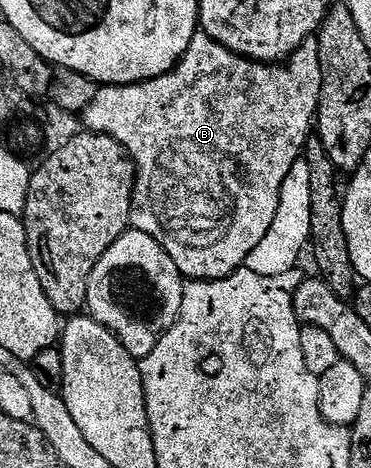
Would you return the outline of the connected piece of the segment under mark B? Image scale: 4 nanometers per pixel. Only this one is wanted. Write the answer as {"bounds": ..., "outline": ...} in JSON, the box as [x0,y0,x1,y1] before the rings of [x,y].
{"bounds":[82,31,322,281],"outline":[[[197,31],[194,39],[190,43],[190,47],[186,51],[183,59],[171,69],[166,75],[155,77],[149,81],[139,81],[137,85],[106,85],[97,88],[94,103],[90,103],[90,107],[82,115],[82,121],[85,121],[87,128],[94,133],[105,133],[114,139],[118,139],[118,143],[122,143],[122,147],[126,147],[126,151],[132,157],[132,162],[136,164],[136,190],[132,196],[132,220],[131,228],[142,231],[146,235],[150,235],[150,239],[154,239],[164,248],[166,255],[170,255],[170,259],[174,259],[174,263],[178,267],[178,271],[185,278],[193,281],[217,281],[223,277],[229,277],[231,273],[237,269],[243,269],[247,266],[250,251],[254,251],[254,247],[258,247],[258,243],[262,243],[266,231],[270,231],[270,223],[274,223],[274,215],[278,215],[278,203],[282,195],[282,183],[286,183],[286,175],[290,175],[290,167],[294,167],[296,161],[301,160],[304,144],[308,142],[308,138],[314,129],[316,120],[316,109],[320,105],[320,92],[322,91],[322,59],[320,58],[320,39],[319,36],[313,35],[308,37],[302,47],[298,47],[298,51],[294,51],[292,56],[283,63],[265,63],[262,61],[251,61],[249,57],[243,57],[237,53],[231,53],[226,47],[219,45],[212,37],[208,37],[202,31]]]}

